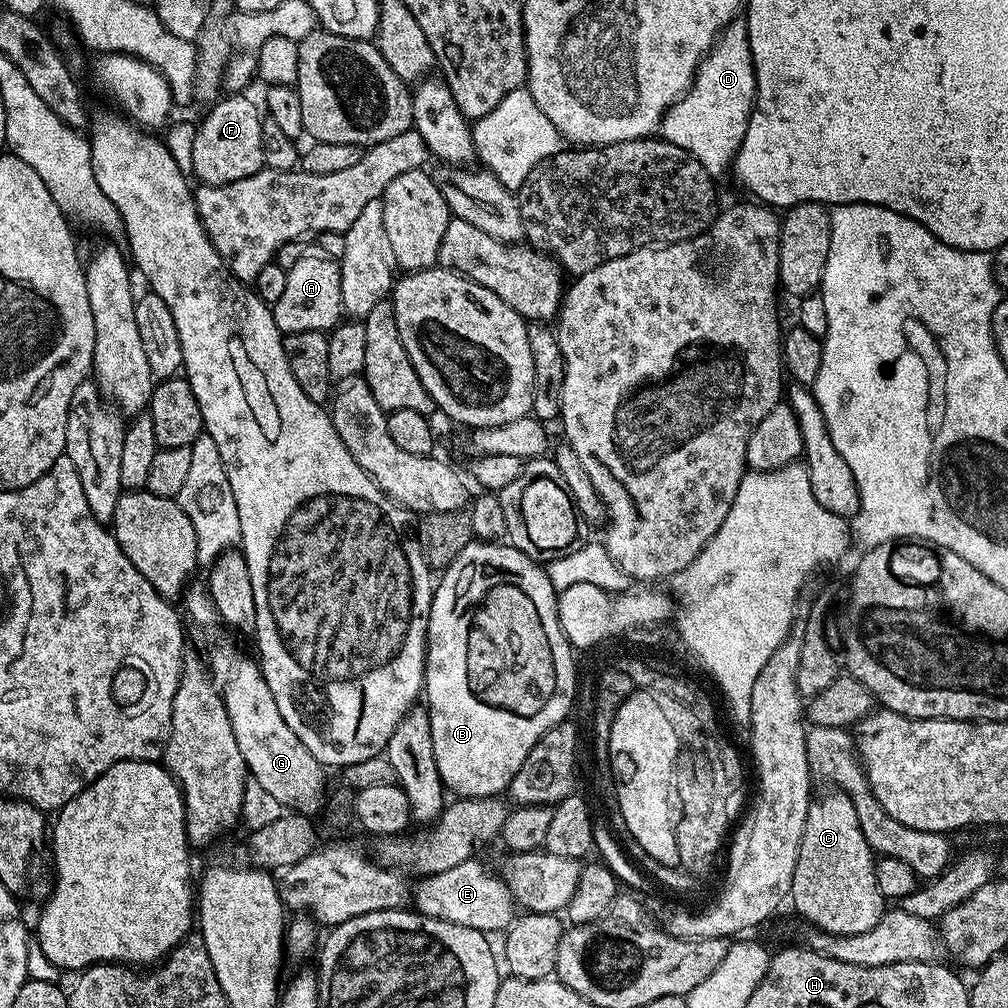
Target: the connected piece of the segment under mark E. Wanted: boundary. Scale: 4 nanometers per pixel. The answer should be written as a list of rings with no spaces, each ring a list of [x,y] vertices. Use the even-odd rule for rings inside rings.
[[[473,858],[454,866],[454,870],[442,870],[433,876],[423,877],[420,885],[414,888],[415,911],[422,916],[433,916],[436,920],[445,920],[485,934],[503,933],[514,919],[512,892],[499,875],[491,876],[478,861]]]

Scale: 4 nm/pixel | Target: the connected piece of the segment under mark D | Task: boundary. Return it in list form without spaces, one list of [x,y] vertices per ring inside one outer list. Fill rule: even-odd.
[[[736,17],[722,33],[722,39],[705,56],[692,79],[692,87],[664,114],[663,139],[682,146],[714,178],[731,169],[756,99],[756,72],[749,50],[747,21]]]

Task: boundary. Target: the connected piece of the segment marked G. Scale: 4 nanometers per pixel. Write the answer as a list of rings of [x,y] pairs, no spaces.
[[[189,587],[183,593],[183,600],[182,612],[187,623],[196,627],[197,638],[208,647],[212,683],[220,689],[220,696],[224,699],[226,714],[230,718],[238,750],[242,750],[248,775],[257,779],[259,785],[285,809],[295,810],[300,814],[313,814],[316,811],[319,813],[326,796],[325,769],[316,761],[314,754],[310,754],[310,750],[302,746],[298,734],[294,734],[294,730],[286,726],[286,718],[282,718],[274,702],[274,694],[270,694],[270,686],[260,672],[259,663],[255,659],[247,660],[242,653],[237,653],[230,645],[223,644],[221,618],[207,587]]]

